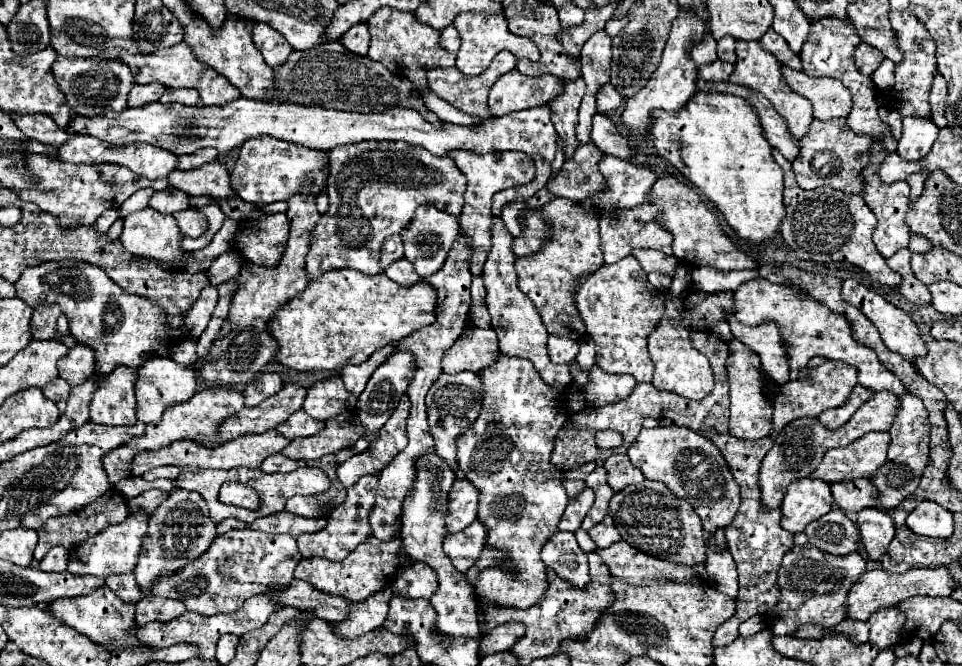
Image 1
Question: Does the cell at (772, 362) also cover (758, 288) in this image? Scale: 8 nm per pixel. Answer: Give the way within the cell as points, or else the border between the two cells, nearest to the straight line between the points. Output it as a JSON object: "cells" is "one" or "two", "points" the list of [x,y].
{"cells":"two","points":[[732,312],[734,312],[736,320],[746,325],[746,328],[757,328],[759,325],[770,322],[777,326],[781,336],[780,342],[790,370]]}

